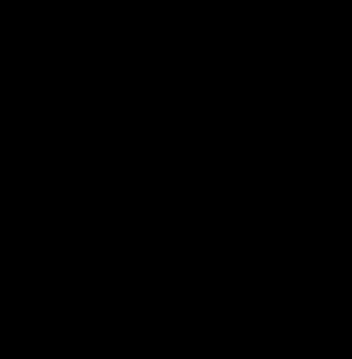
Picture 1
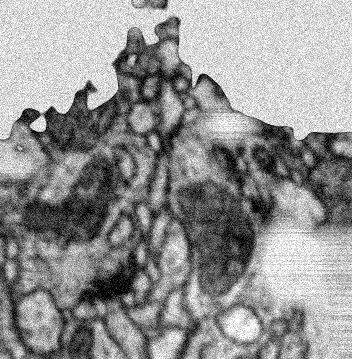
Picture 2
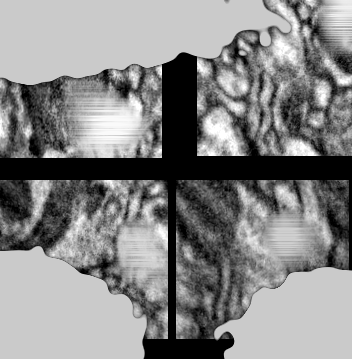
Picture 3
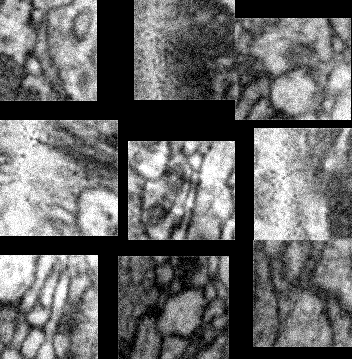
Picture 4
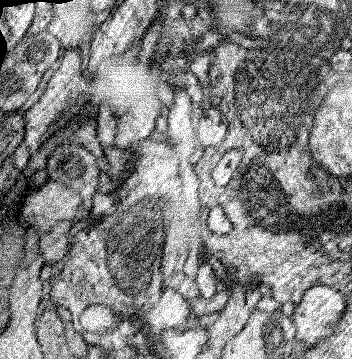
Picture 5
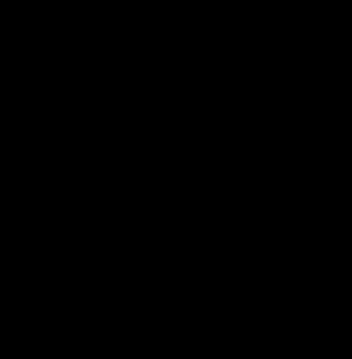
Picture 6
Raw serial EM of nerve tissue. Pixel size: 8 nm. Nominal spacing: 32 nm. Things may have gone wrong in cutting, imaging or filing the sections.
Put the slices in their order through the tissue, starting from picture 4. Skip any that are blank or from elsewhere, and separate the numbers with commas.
4, 3, 5, 2

